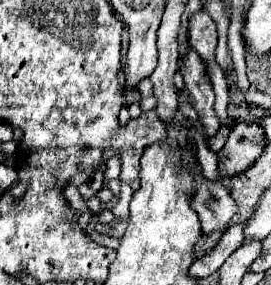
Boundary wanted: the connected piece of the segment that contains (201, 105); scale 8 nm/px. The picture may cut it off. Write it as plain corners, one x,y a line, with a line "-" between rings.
192,47
180,63
180,73
184,77
186,91
192,97
194,109
198,113
198,121
204,127
206,137
214,137
220,129
220,119
214,113
214,91
212,91
212,83
206,75
206,67
204,67
200,55

